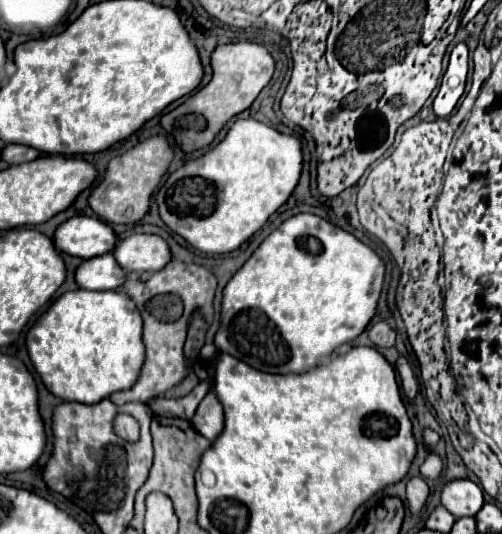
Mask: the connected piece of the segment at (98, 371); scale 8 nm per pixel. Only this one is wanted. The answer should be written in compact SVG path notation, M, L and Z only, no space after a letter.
M71 291L51 303L27 333L27 349L47 389L79 403L97 403L137 383L145 361L141 313L119 291Z

